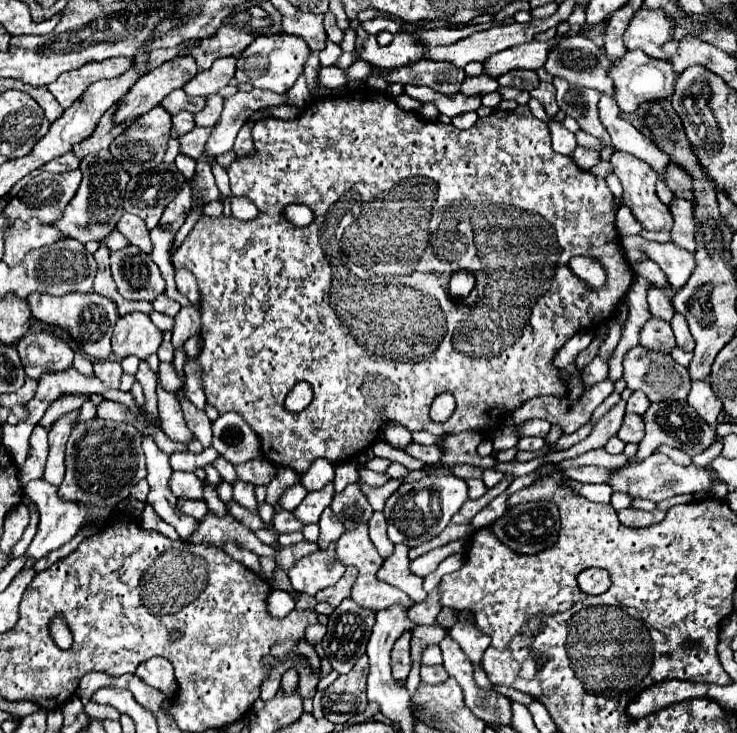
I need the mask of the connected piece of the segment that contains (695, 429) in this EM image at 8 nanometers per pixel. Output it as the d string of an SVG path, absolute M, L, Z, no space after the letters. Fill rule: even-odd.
M666 400L666 402L650 404L650 408L646 410L646 414L642 418L644 418L644 424L646 424L646 436L638 444L636 456L629 458L627 464L642 462L650 454L654 454L658 446L672 446L672 448L686 452L688 456L696 456L696 454L708 450L716 442L716 432L710 428L710 424L706 424L694 412L694 408L690 408L690 404L686 400Z

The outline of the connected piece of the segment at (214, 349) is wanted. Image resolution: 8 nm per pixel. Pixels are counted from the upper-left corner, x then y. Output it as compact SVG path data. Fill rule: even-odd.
M360 88L340 96L326 96L320 100L312 100L294 120L264 118L254 124L252 138L256 154L246 160L234 160L228 166L228 176L230 176L232 194L246 196L260 208L258 218L250 222L242 222L234 216L224 216L224 214L218 218L210 216L200 218L192 228L192 232L186 236L186 240L176 248L176 254L172 254L172 264L176 270L178 268L190 270L198 280L200 314L202 314L200 366L202 366L202 380L208 404L212 404L220 414L230 410L242 414L242 418L254 428L254 432L260 438L262 456L270 460L274 466L288 466L298 474L304 474L316 458L328 458L334 464L356 458L360 450L370 448L378 440L384 422L398 422L410 432L426 430L436 436L458 434L464 430L484 432L496 426L500 414L518 408L528 398L542 394L552 394L560 398L566 396L568 390L564 384L560 384L558 370L552 366L554 352L576 332L594 328L600 322L608 320L616 312L614 308L618 306L618 302L628 292L634 280L632 268L624 260L620 238L616 244L614 194L606 186L604 178L588 174L586 170L578 168L570 156L552 150L546 122L534 118L528 106L520 106L518 110L506 114L492 114L488 118L478 118L478 122L472 128L458 130L452 124L442 124L438 120L436 122L422 120L416 112L406 112L392 98L388 100L386 94L370 88ZM294 200L314 210L314 220L310 226L294 228L282 218L282 208L286 204L292 204ZM398 200L402 200L402 208L398 208L398 212L390 212L390 208L394 208ZM374 204L390 204L390 208L386 208L386 216L382 216L382 208L374 208ZM414 216L422 216L422 220L426 220L426 248L422 248L422 252L418 252L418 260L414 260L414 264L406 268L406 248L410 248L410 236L414 236ZM584 250L598 250L596 254L598 258L608 258L608 282L600 290L588 288L566 268L568 258L574 254L588 254ZM452 264L460 264L460 268L474 272L476 276L474 292L470 292L470 296L460 304L448 296L448 280L452 276ZM480 282L486 282L484 294L492 294L492 298L498 298L500 308L512 310L508 312L510 316L508 320L488 318L488 324L480 322L482 304L478 302L476 296L480 294ZM412 354L426 354L426 356L422 360L412 360L410 358ZM302 380L312 384L314 400L300 414L294 414L284 408L286 388L294 388L294 384ZM442 392L450 392L456 398L456 410L450 416L450 420L434 422L430 418L430 404Z

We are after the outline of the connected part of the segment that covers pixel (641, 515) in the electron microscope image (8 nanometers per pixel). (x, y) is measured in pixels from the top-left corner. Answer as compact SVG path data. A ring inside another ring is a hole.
M626 508L622 512L618 512L618 518L624 526L632 526L632 528L644 528L644 526L652 526L656 522L660 522L666 516L664 510L654 508L652 512L646 510L636 510L636 508Z

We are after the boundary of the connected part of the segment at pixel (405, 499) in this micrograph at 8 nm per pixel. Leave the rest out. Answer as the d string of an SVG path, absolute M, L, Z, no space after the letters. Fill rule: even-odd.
M430 476L418 482L402 484L386 502L384 516L388 522L388 538L398 544L404 542L410 548L418 546L426 540L438 536L452 520L452 516L460 510L460 506L468 500L468 484L456 476Z

